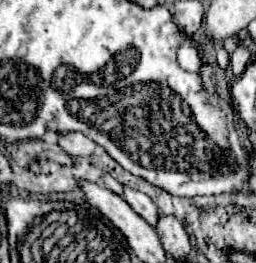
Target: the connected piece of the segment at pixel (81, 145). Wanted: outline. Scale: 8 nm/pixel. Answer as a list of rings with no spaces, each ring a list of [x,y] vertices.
[[[82,132],[58,134],[58,144],[72,156],[92,156],[96,150],[96,142],[84,136]]]

